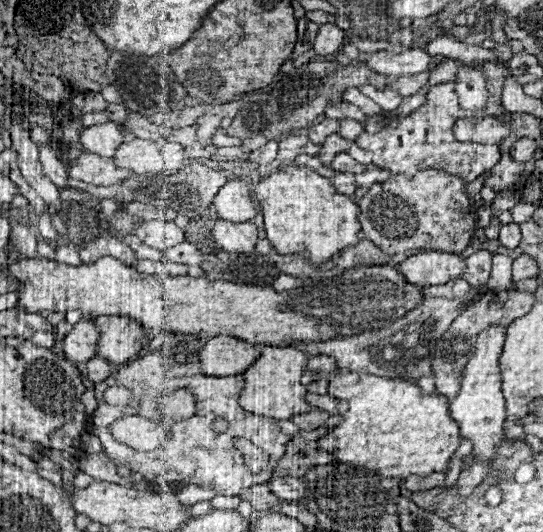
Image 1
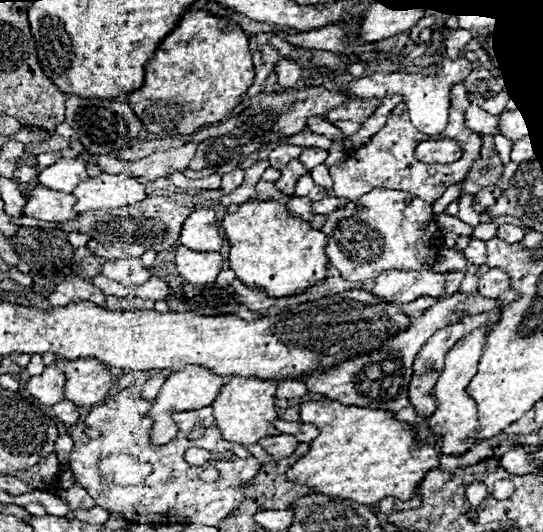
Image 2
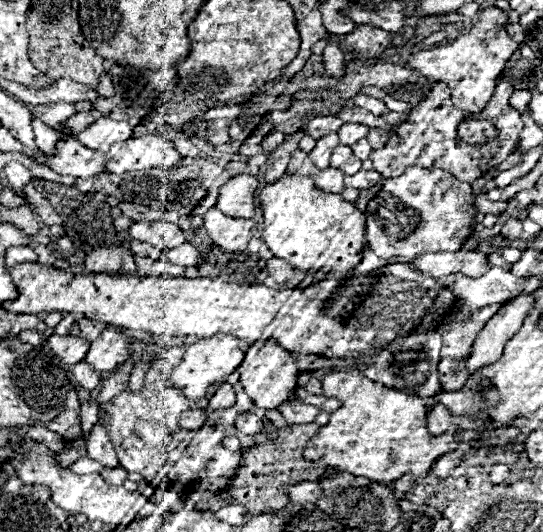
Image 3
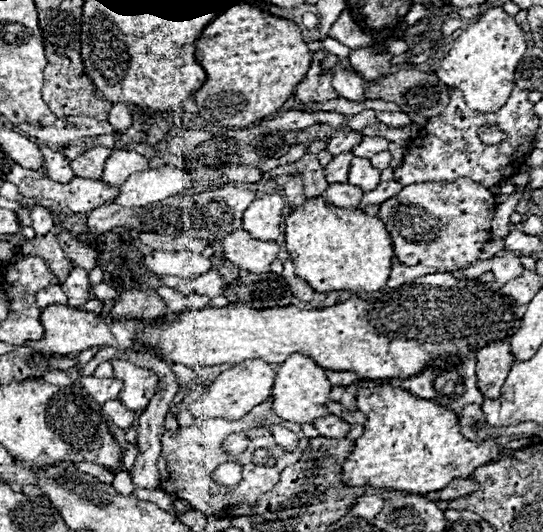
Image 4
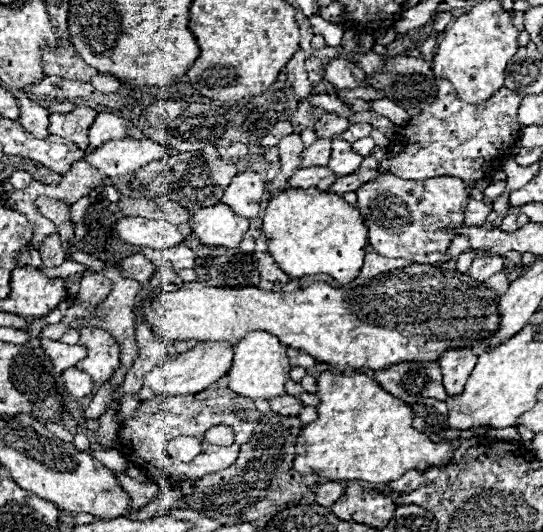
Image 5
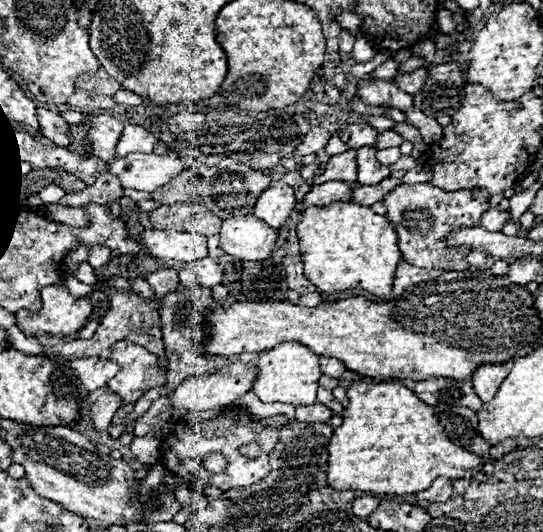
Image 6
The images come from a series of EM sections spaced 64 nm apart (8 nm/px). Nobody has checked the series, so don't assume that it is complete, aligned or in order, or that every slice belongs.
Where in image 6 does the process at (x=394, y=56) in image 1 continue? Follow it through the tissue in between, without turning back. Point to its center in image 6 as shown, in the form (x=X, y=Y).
(x=503, y=58)

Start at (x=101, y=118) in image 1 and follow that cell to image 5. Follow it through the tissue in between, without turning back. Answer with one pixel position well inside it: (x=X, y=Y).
(x=73, y=127)

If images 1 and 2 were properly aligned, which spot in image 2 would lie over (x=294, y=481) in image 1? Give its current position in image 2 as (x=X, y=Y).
(x=273, y=510)

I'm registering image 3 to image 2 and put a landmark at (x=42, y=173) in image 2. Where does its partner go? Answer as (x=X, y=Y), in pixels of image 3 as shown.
(x=81, y=132)

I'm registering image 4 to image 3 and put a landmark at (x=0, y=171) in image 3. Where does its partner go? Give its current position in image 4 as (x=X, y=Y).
(x=21, y=214)

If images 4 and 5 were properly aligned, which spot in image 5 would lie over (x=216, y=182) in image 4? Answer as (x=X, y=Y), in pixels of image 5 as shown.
(x=197, y=155)

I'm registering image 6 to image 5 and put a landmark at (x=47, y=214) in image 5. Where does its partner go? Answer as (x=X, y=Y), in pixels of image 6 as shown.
(x=77, y=229)

